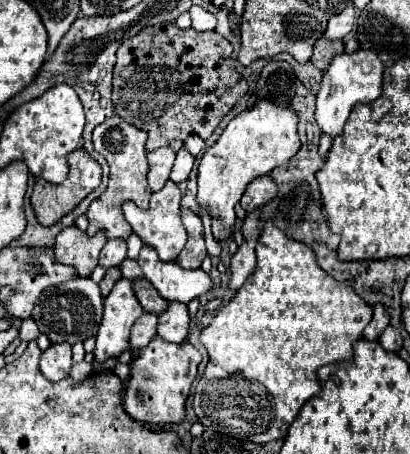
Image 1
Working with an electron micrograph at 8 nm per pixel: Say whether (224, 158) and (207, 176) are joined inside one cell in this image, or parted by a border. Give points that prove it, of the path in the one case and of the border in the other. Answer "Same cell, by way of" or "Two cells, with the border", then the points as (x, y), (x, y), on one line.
Same cell, by way of (217, 169)

